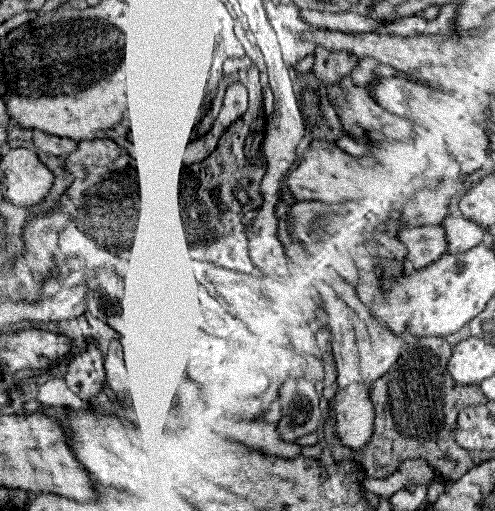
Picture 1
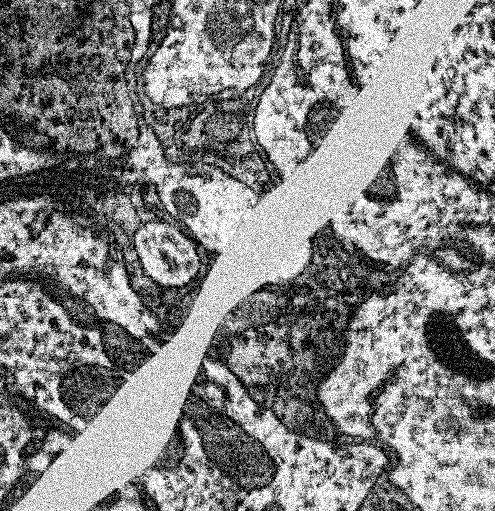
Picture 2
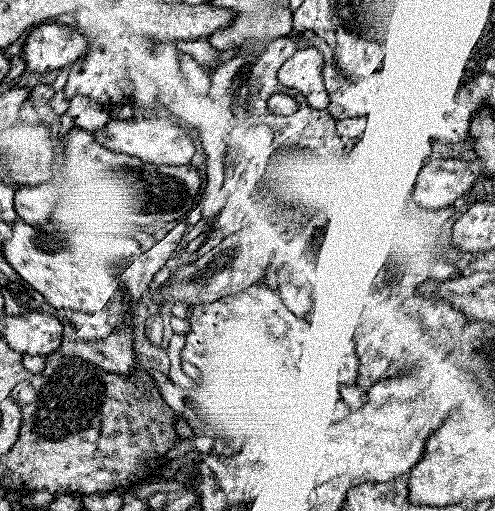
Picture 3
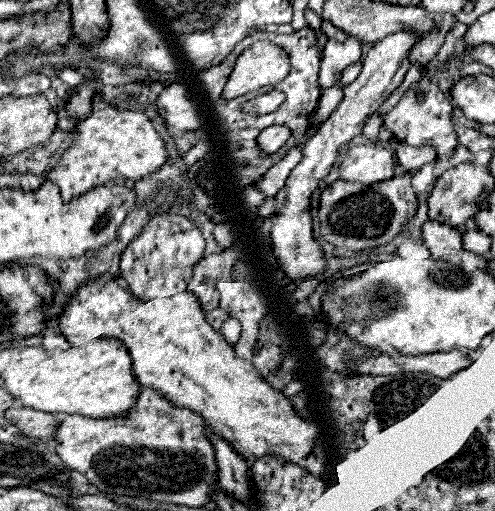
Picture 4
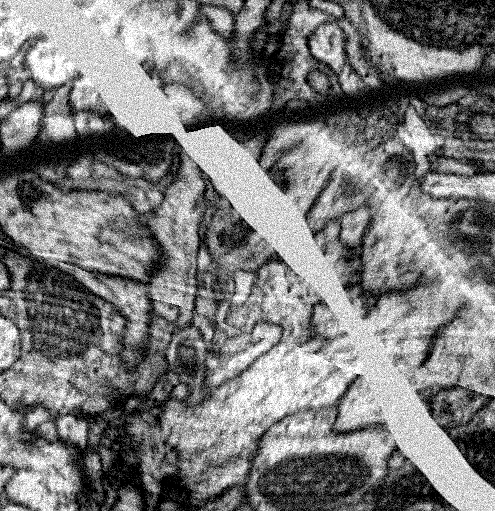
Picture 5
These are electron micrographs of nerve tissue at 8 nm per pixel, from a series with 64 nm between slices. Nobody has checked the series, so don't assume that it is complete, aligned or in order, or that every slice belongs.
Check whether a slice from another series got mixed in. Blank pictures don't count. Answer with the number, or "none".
2

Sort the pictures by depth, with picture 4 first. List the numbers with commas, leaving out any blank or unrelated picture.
4, 3, 5, 1

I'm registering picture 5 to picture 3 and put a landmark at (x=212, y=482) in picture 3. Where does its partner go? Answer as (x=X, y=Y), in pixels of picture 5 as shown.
(x=164, y=436)

